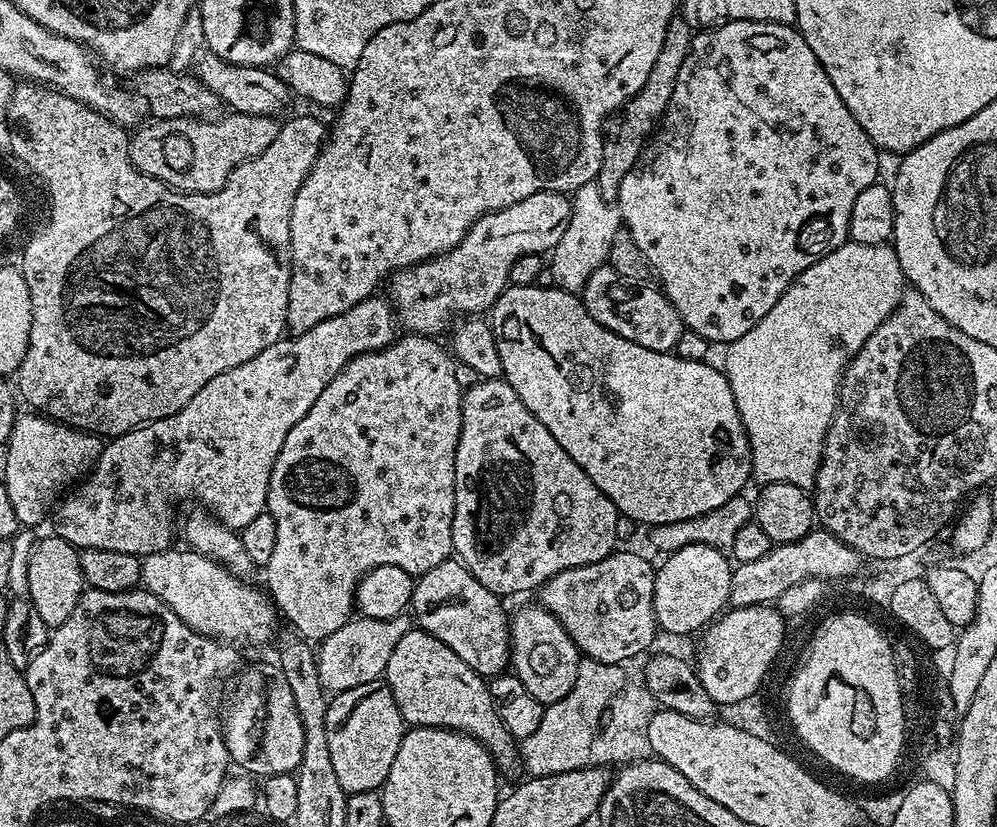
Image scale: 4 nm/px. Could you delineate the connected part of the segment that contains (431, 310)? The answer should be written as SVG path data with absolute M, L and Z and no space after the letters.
M539 192L530 194L530 198L522 198L522 202L514 202L514 206L478 218L478 222L474 222L474 226L464 235L462 242L458 242L449 252L423 260L412 268L401 268L400 271L391 274L386 284L386 296L393 312L396 313L397 321L403 327L405 324L409 333L436 338L441 335L439 332L447 333L457 318L487 313L504 293L505 288L509 287L510 266L514 266L514 262L518 262L520 256L551 253L558 238L562 238L566 231L566 226L570 226L571 213L572 202L565 193Z

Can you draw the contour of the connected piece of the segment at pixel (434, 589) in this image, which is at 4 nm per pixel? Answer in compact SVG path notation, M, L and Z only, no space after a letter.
M449 558L434 566L434 570L423 572L412 585L412 603L410 605L411 615L416 615L415 623L429 632L438 642L450 646L466 666L470 666L477 674L485 678L501 675L509 667L512 658L512 629L510 627L510 616L502 605L501 597L495 596L465 564L459 559Z

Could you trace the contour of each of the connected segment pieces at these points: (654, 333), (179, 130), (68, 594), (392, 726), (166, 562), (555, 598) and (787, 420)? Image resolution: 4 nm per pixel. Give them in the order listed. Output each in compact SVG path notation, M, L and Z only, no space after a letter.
M605 266L594 270L594 274L590 274L590 278L584 283L582 299L586 310L590 314L590 318L594 318L594 322L606 326L606 330L610 330L614 334L618 334L630 342L638 342L638 346L646 346L646 350L672 352L673 349L675 349L675 344L680 340L680 335L685 335L686 332L678 310L674 310L674 306L668 301L668 297L664 295L659 287L653 286L653 288L644 288L648 286L640 286L637 287L640 288L637 292L631 292L631 290L628 289L631 287L617 282L615 276L615 272L613 272L611 268Z
M234 111L227 115L153 119L145 128L137 127L128 141L132 164L142 174L161 180L178 192L217 192L237 166L250 158L258 158L274 142L281 126L276 116L247 116Z
M49 534L41 540L39 537L30 550L23 583L28 587L26 598L34 606L34 610L38 610L38 615L42 617L42 622L46 622L49 630L62 626L62 622L66 622L66 618L74 614L78 598L86 591L80 552L61 536Z
M379 679L366 682L362 686L354 686L354 690L335 693L326 710L325 726L331 765L334 766L335 777L338 778L342 790L351 794L383 789L390 774L390 766L394 766L394 754L398 754L398 746L402 746L402 738L406 731L404 719L398 710L398 702L394 702L394 694L387 682Z
M173 546L164 552L155 552L140 561L140 579L143 587L166 602L182 622L221 642L264 644L277 635L278 613L267 591L255 588L247 579L230 573L218 561L193 550L179 552Z
M613 550L609 556L602 558L602 562L594 562L590 566L578 566L570 570L562 570L562 574L554 574L554 578L547 580L538 589L538 597L540 596L538 604L562 622L566 634L570 634L577 650L587 659L624 666L627 665L627 660L632 660L635 656L643 657L649 651L647 648L651 646L652 639L658 636L654 614L656 568L646 557L639 556L636 552L620 551Z
M849 242L838 246L833 252L826 254L818 262L814 262L814 266L802 270L802 274L798 274L798 278L785 290L782 298L778 298L778 302L774 302L770 314L766 314L766 318L762 318L762 322L750 326L750 330L746 330L746 334L742 334L742 338L733 340L731 344L723 349L724 364L722 363L722 371L730 382L730 390L734 390L734 402L738 402L738 414L742 418L742 426L746 430L750 442L752 480L755 483L758 482L757 485L790 482L790 486L798 486L809 490L815 489L816 471L824 453L824 439L830 430L832 419L836 413L838 389L841 380L844 378L844 371L854 358L854 354L858 354L858 350L862 350L866 338L870 338L870 334L874 334L874 330L878 330L878 326L882 326L882 322L886 322L888 315L898 307L900 297L904 295L905 291L904 272L900 268L896 249L892 247L891 243L866 246L865 244Z

